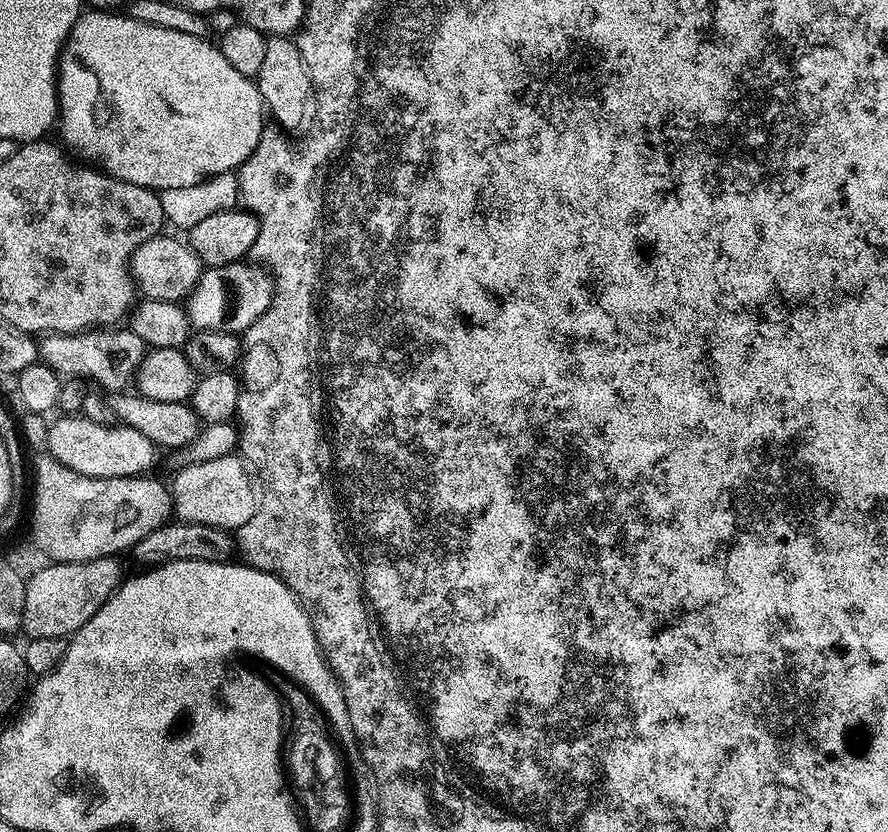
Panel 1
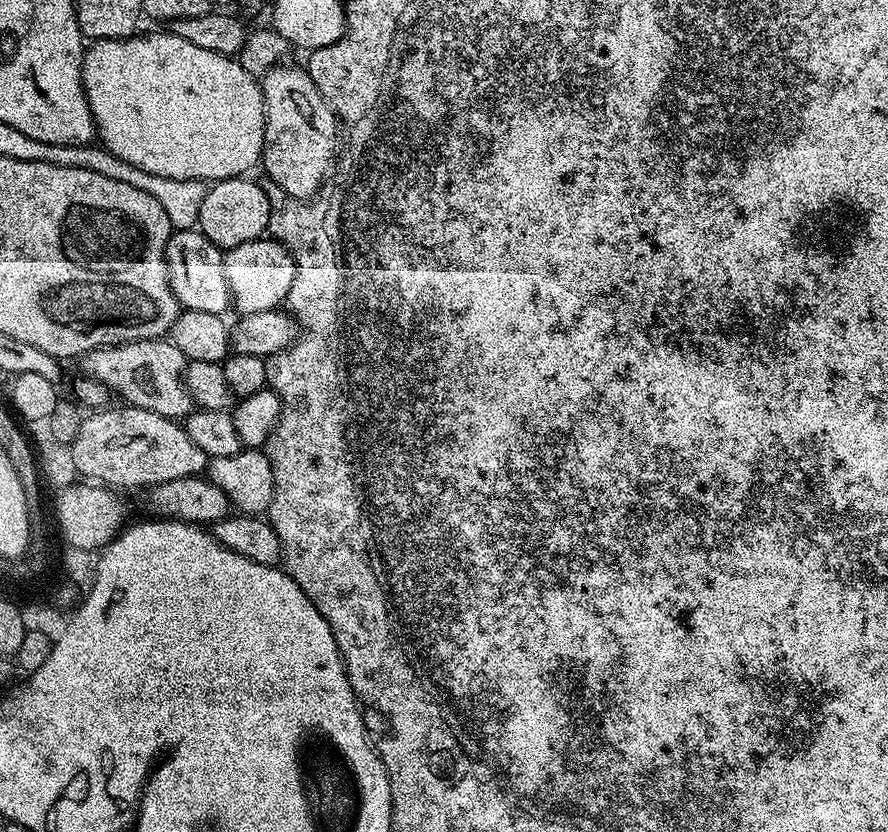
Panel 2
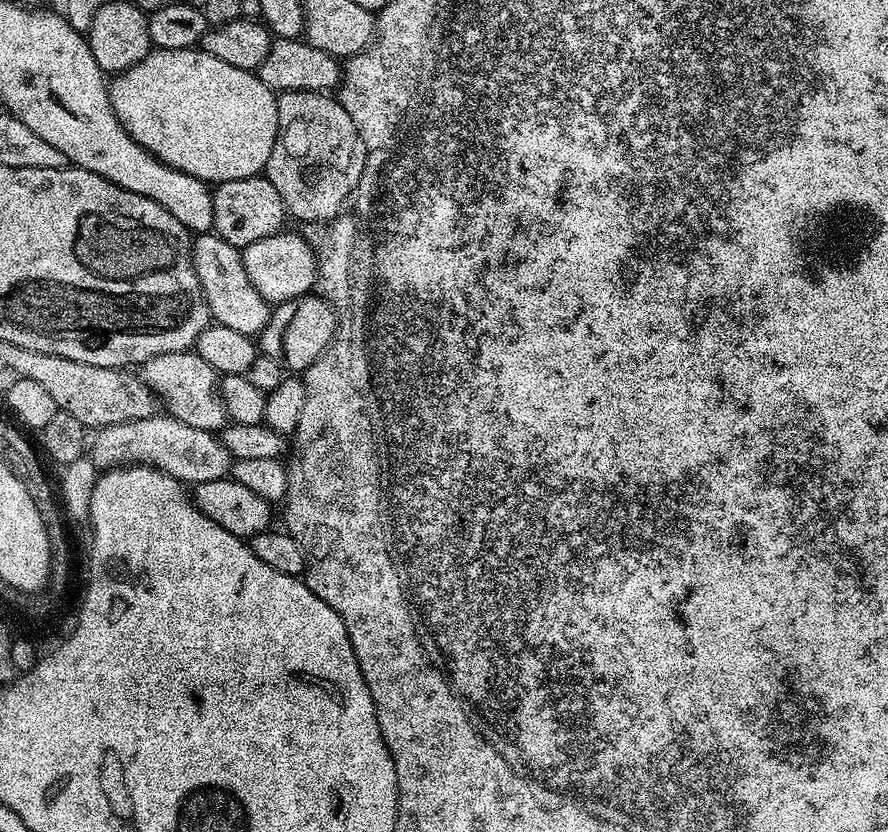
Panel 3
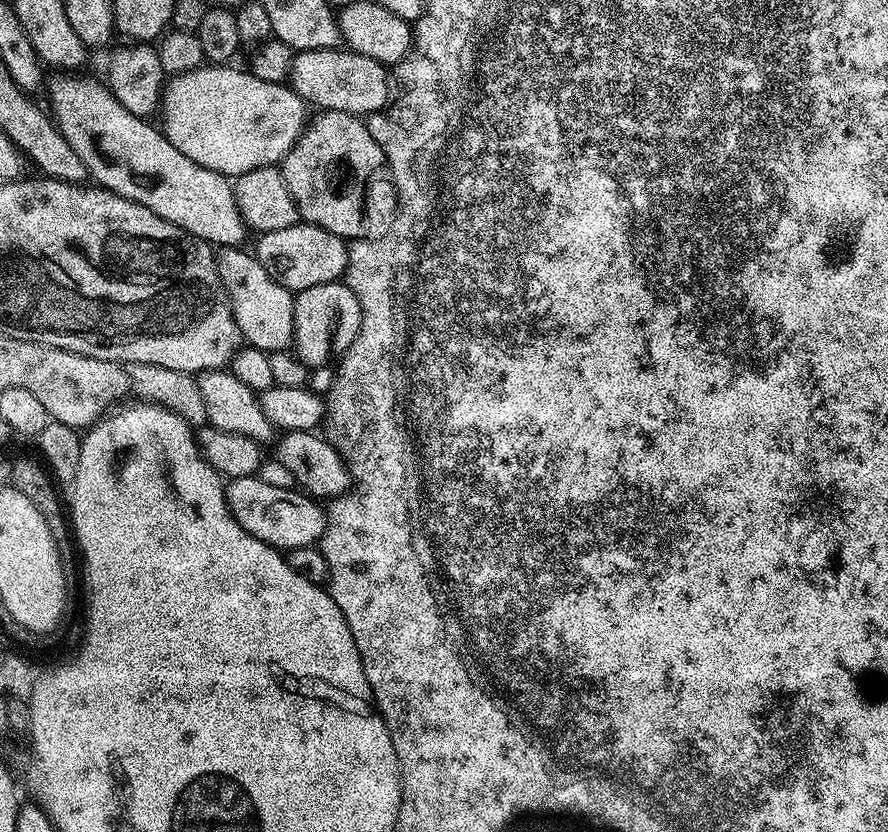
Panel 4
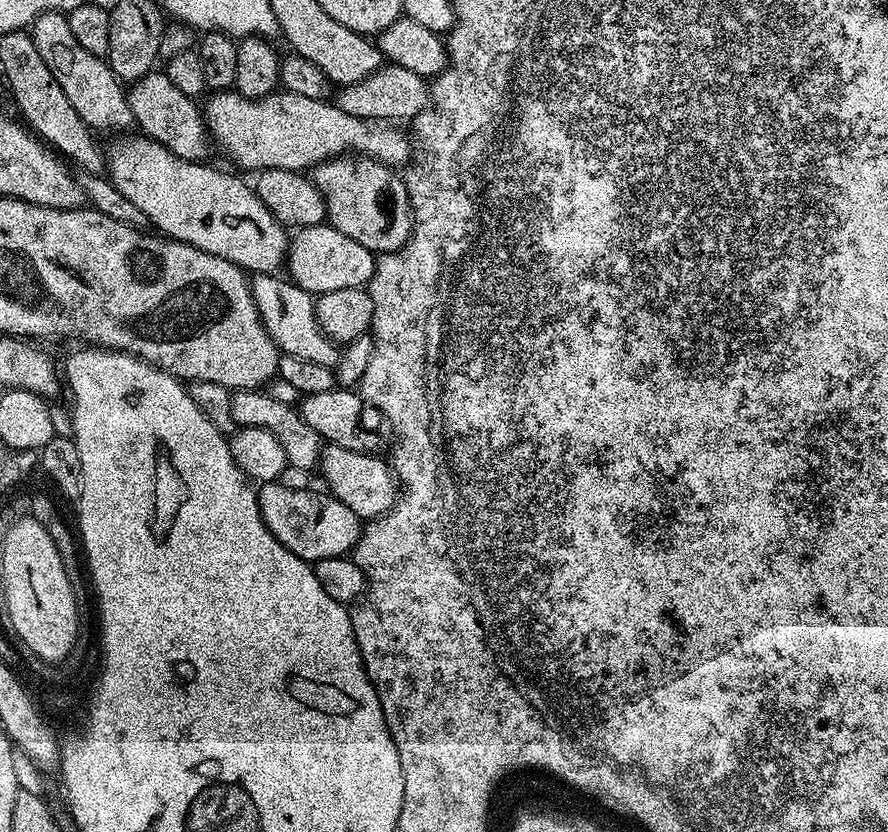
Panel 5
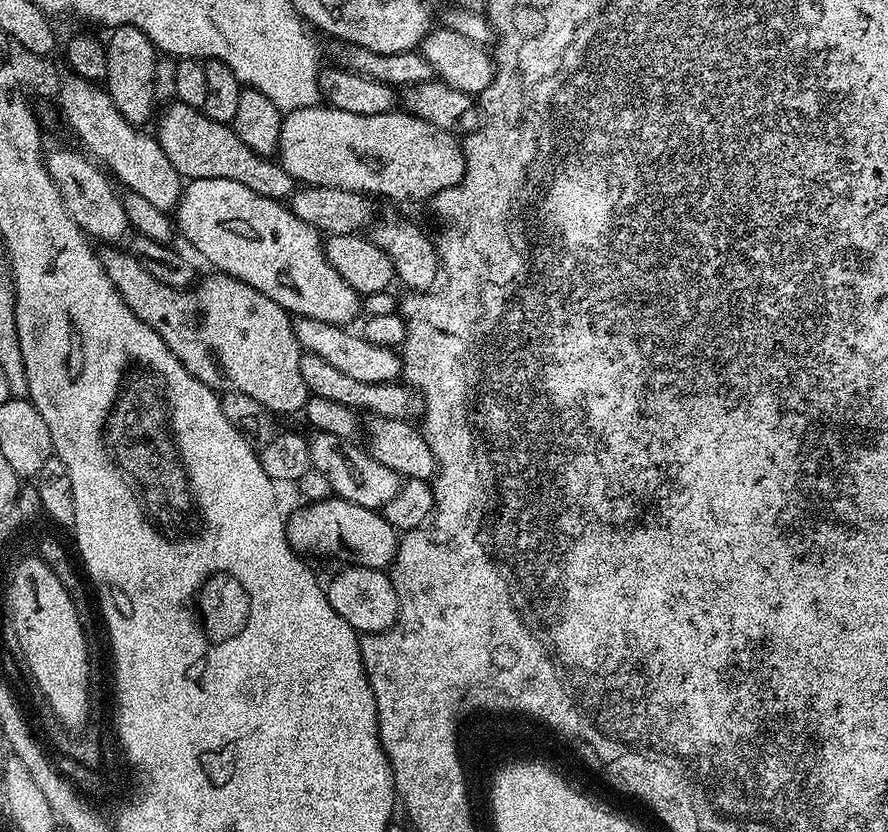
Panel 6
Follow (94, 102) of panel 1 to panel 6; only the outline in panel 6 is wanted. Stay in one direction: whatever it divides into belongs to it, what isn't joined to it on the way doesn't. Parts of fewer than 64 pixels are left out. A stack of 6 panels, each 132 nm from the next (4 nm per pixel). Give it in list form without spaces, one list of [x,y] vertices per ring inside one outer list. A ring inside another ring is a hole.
[[[331,106],[299,108],[280,121],[278,162],[304,186],[330,186],[338,190],[362,192],[369,197],[389,196],[392,200],[431,201],[437,192],[453,188],[464,177],[464,149],[451,132],[442,130],[403,110],[367,116],[346,114]]]

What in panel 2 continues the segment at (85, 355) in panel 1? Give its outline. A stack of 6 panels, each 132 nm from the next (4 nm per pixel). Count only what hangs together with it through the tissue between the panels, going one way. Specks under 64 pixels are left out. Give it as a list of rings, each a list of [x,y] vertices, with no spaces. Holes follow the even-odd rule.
[[[171,339],[135,340],[129,344],[111,344],[106,348],[95,348],[84,356],[79,357],[78,364],[85,377],[89,380],[97,380],[108,387],[109,393],[121,396],[125,405],[142,410],[150,410],[154,414],[162,414],[177,422],[183,421],[194,410],[192,396],[184,384],[184,369],[190,361],[184,357],[182,350],[174,346]]]

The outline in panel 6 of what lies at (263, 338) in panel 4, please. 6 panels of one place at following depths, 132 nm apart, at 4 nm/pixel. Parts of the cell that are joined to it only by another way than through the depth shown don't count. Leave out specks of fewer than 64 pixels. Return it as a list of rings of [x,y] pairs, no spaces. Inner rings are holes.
[[[317,320],[295,321],[296,337],[304,352],[318,354],[318,358],[326,358],[330,366],[342,370],[342,374],[350,374],[357,382],[367,384],[391,384],[399,381],[402,376],[402,356],[397,349],[386,346],[374,346],[363,334],[356,336],[347,327],[331,324],[330,322],[318,322]]]

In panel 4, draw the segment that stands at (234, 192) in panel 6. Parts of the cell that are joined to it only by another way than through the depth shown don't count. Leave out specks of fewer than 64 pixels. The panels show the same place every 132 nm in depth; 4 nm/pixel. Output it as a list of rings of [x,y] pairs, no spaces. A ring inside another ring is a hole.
[[[56,74],[48,84],[48,104],[50,115],[56,129],[66,138],[70,150],[82,158],[89,177],[99,187],[108,188],[122,198],[130,198],[130,202],[138,202],[146,206],[146,210],[154,210],[158,218],[166,218],[166,222],[174,222],[183,232],[189,232],[200,240],[213,246],[240,246],[245,242],[246,229],[241,217],[237,214],[237,206],[233,202],[233,181],[229,177],[214,170],[206,170],[206,166],[198,166],[182,150],[173,146],[163,131],[155,123],[143,116],[130,114],[118,98],[108,89],[107,83],[91,80],[80,74]]]

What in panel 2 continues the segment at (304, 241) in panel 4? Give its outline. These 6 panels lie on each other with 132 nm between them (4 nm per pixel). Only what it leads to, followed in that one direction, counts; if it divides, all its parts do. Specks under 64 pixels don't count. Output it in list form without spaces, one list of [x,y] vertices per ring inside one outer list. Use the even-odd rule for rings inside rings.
[[[261,238],[227,249],[224,252],[224,269],[235,311],[249,316],[279,309],[287,301],[290,286],[294,286],[296,263],[284,245],[271,238]]]

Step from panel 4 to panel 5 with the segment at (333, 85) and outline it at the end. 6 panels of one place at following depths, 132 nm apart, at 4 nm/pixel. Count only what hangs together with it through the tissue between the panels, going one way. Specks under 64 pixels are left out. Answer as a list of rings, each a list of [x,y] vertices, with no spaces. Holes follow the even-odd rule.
[[[385,63],[374,74],[362,78],[362,82],[343,85],[334,96],[336,107],[346,114],[354,114],[354,118],[363,120],[379,120],[381,122],[411,122],[418,113],[430,104],[430,84],[425,77],[414,74],[414,70],[406,70],[397,64]]]

